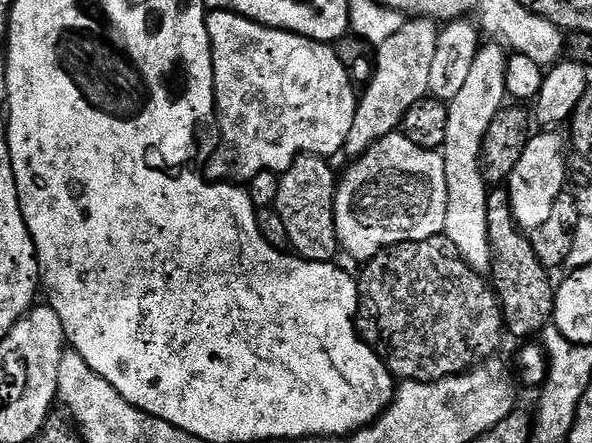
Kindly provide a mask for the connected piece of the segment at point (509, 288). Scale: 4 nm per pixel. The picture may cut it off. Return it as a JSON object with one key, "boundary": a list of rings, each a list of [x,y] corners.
{"boundary":[[[496,186],[489,191],[486,198],[486,230],[488,231],[488,241],[490,242],[490,258],[492,266],[490,269],[490,283],[500,300],[500,309],[504,311],[504,326],[507,335],[528,336],[524,338],[536,338],[541,335],[543,330],[553,323],[552,311],[556,294],[554,291],[554,280],[550,277],[549,269],[538,262],[538,254],[534,254],[534,246],[531,239],[526,235],[525,229],[514,218],[512,209],[512,199],[507,187]]]}

